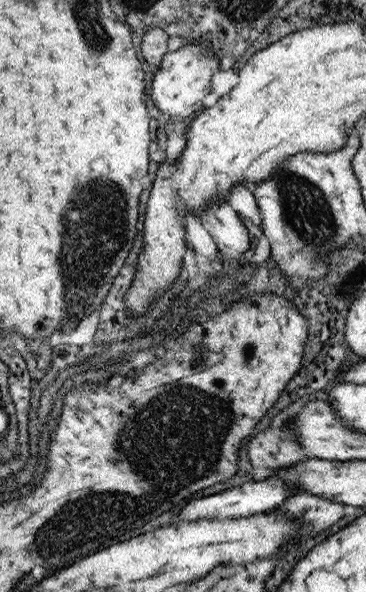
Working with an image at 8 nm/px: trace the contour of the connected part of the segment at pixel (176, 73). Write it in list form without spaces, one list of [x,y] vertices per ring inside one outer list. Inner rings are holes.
[[[203,40],[189,42],[177,51],[169,51],[151,80],[151,100],[159,112],[170,118],[188,118],[203,106],[203,97],[211,92],[211,78],[220,65],[212,55],[202,50],[201,43]]]

